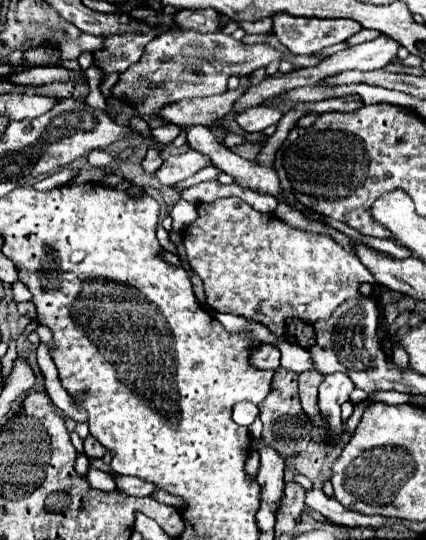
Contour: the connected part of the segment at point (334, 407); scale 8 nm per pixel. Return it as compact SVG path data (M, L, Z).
M346 373L324 375L324 381L320 383L318 391L318 407L326 419L326 425L320 429L322 433L320 445L328 445L324 443L324 439L328 439L330 445L336 445L334 443L336 437L344 433L344 425L340 419L340 405L348 399L350 391L354 391L354 383L350 381L350 377L346 377Z

